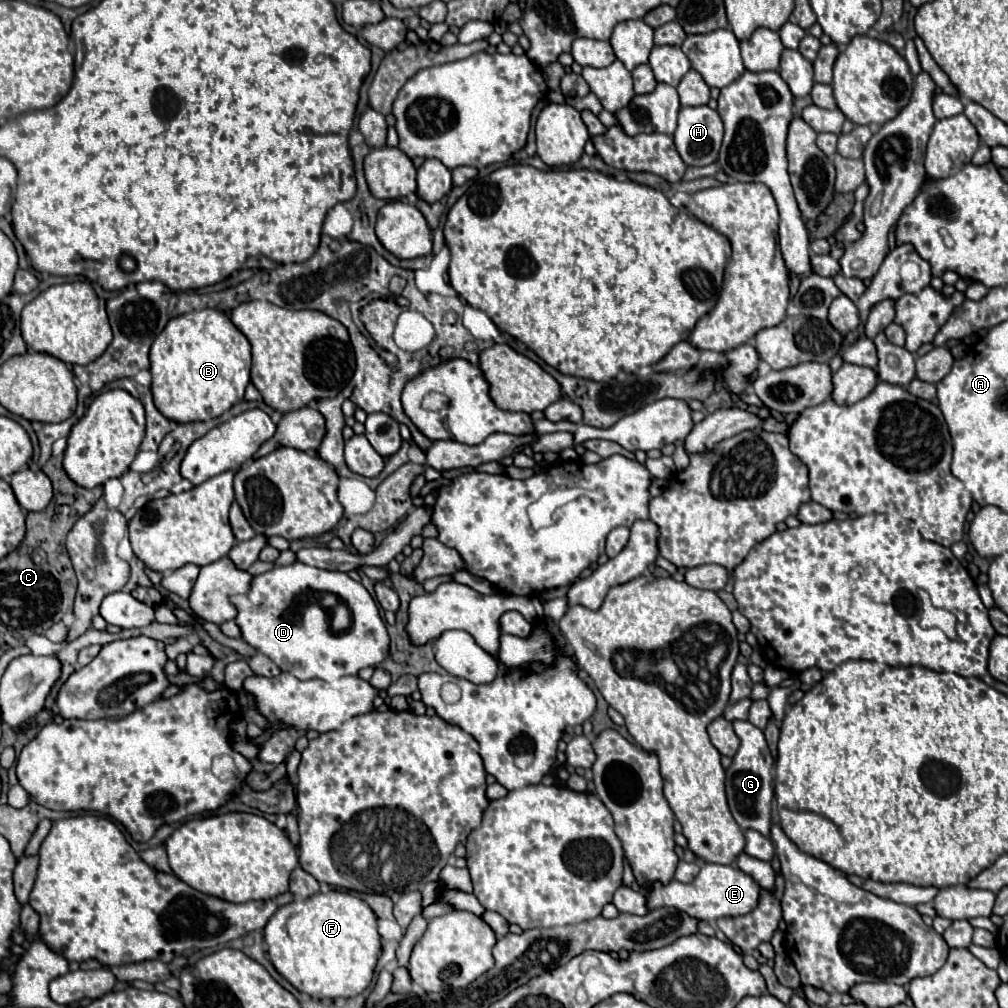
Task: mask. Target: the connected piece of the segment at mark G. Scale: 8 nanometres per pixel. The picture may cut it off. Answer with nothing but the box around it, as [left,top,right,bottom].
[726,721,774,835]

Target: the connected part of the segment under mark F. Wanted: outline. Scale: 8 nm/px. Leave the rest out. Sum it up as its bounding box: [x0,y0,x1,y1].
[264,889,380,999]

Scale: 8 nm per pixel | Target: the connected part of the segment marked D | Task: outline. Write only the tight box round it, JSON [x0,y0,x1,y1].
[232,563,390,681]

